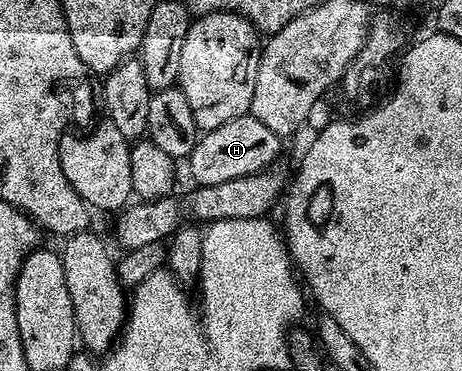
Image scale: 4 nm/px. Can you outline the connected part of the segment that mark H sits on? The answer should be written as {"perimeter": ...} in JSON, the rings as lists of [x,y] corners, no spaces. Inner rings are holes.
{"perimeter":[[[249,113],[234,121],[226,121],[226,125],[218,125],[218,129],[203,132],[186,160],[186,166],[192,174],[193,184],[202,187],[222,185],[222,181],[234,181],[238,177],[268,170],[279,160],[276,158],[280,155],[280,143],[281,136],[266,129],[262,121],[258,121]]]}

